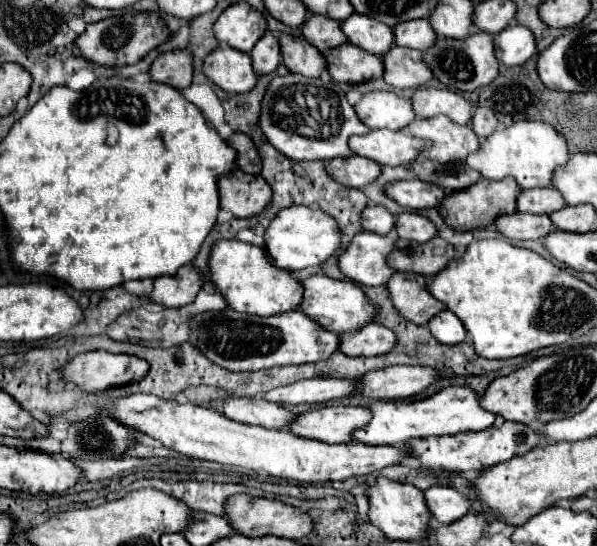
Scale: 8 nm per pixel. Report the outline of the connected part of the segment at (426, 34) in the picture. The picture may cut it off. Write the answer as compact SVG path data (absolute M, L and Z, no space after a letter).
M411 19L411 21L399 23L393 27L393 35L395 35L395 41L393 41L395 45L419 49L419 51L425 51L425 47L431 47L433 39L437 39L427 19Z

